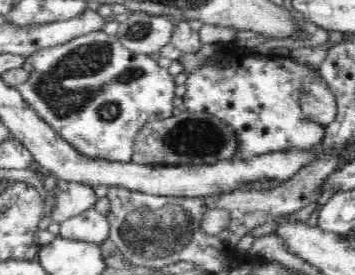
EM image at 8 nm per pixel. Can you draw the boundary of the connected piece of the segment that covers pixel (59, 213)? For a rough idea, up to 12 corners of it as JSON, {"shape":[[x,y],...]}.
{"shape":[[59,180],[51,221],[61,223],[97,203],[90,185]]}

